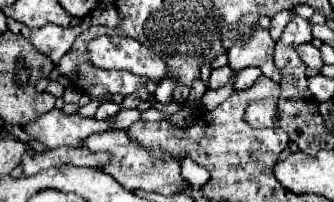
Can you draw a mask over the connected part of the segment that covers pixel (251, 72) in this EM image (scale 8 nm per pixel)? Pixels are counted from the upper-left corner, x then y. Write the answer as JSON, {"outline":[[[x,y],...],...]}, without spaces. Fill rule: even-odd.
{"outline":[[[247,67],[238,72],[234,81],[234,89],[236,91],[249,88],[262,75],[258,67]]]}

